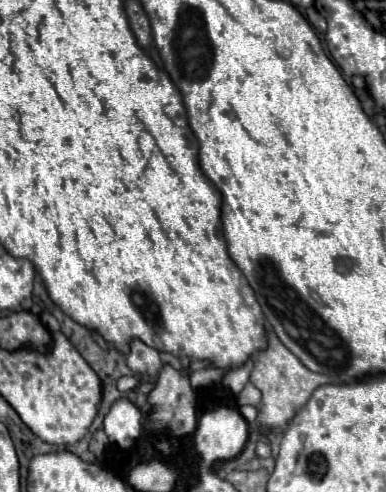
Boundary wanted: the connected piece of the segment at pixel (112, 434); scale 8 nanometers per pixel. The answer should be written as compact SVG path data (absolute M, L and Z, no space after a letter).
M127 398L117 400L109 414L105 416L105 434L111 444L117 444L119 448L127 450L131 448L137 438L141 436L139 432L139 408L135 408Z

